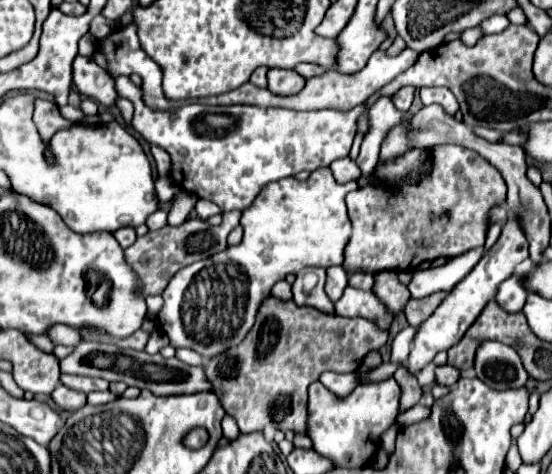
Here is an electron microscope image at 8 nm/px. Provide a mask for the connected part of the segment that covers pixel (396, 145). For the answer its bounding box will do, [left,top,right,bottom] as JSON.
[380,112,412,162]

